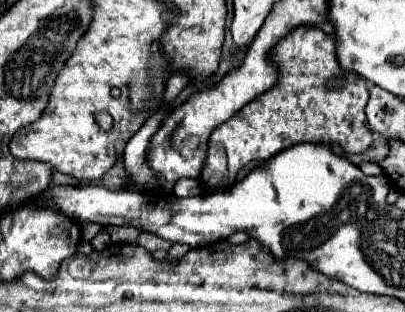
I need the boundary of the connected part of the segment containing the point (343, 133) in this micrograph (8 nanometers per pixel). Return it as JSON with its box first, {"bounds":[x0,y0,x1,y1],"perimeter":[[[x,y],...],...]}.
{"bounds":[201,27,373,187],"perimeter":[[[297,27],[291,33],[287,33],[283,41],[277,41],[277,45],[271,49],[269,59],[279,71],[277,83],[257,99],[247,103],[229,121],[213,129],[209,137],[209,151],[201,171],[201,181],[207,187],[229,187],[235,183],[237,171],[249,161],[267,161],[283,149],[299,143],[337,143],[345,153],[363,153],[373,143],[373,131],[369,128],[363,111],[369,99],[367,81],[339,67],[335,59],[335,41],[331,35],[325,35],[319,27]]]}

